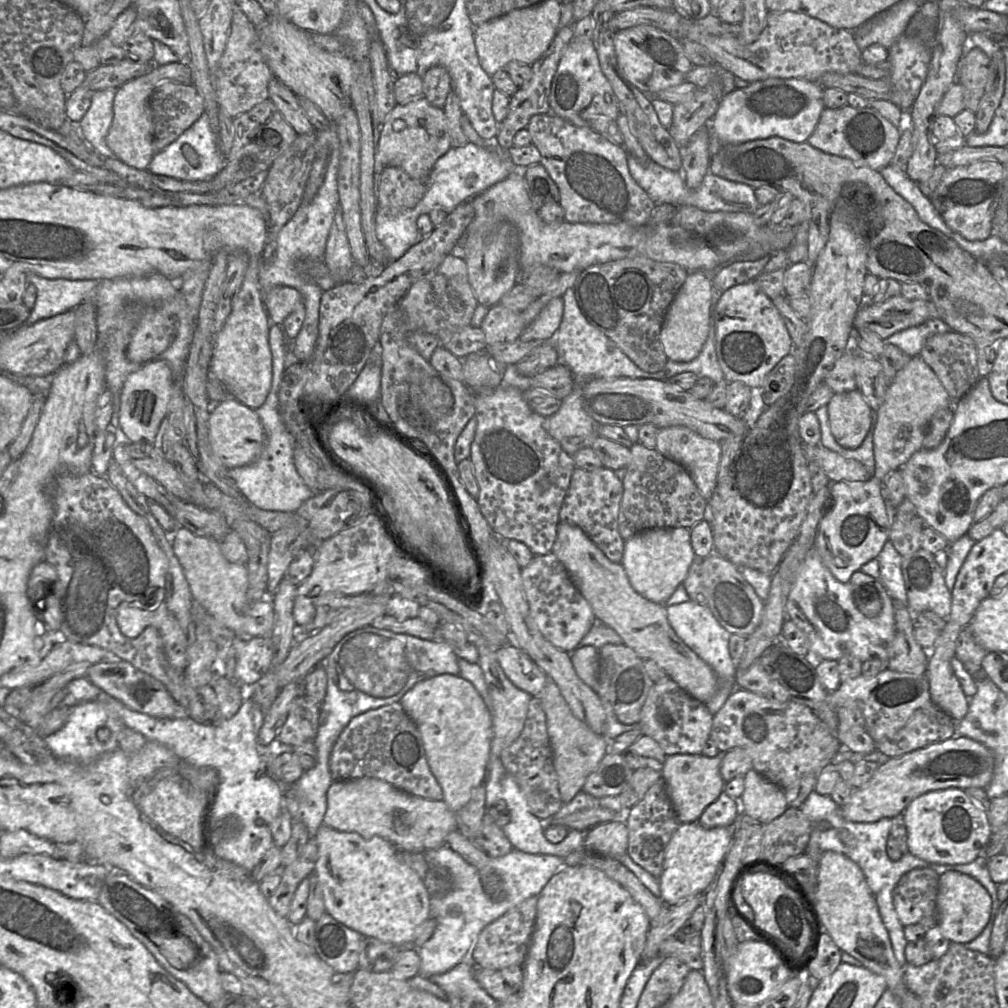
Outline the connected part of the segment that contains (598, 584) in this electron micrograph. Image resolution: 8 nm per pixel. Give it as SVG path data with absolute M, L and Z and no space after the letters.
M560 522L552 552L590 605L595 617L612 628L642 660L653 660L693 698L707 703L715 694L718 679L713 669L693 652L671 627L667 609L649 601L631 586L621 563L611 562L578 526Z

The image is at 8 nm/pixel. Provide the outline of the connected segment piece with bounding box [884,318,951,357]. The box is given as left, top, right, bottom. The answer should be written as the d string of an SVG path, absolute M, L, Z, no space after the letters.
M935 318L899 332L896 332L884 340L885 344L892 344L900 348L904 353L913 357L919 355L926 340L935 334L951 331L949 326L941 319Z

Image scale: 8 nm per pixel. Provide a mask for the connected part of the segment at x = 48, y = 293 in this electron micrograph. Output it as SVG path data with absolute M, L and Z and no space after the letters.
M25 272L25 275L28 284L36 288L36 301L24 325L75 309L93 296L100 283L96 280L47 279L33 272Z

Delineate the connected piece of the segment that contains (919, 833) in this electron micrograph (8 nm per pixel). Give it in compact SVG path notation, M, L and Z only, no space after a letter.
M950 787L926 792L904 809L908 852L934 864L966 864L983 853L992 829L987 812L977 807L964 789Z

